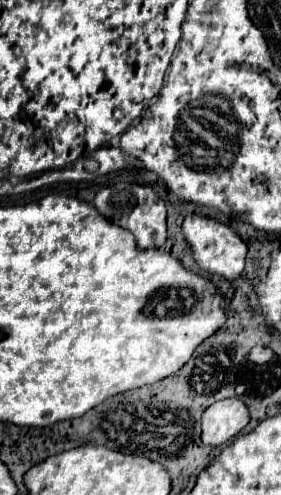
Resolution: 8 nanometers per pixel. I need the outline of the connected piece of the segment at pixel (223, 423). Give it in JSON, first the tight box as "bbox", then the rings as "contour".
{"bbox":[202,399,248,445],"contour":[[[222,399],[210,405],[202,415],[202,441],[206,445],[224,445],[248,425],[248,407],[240,399]]]}

